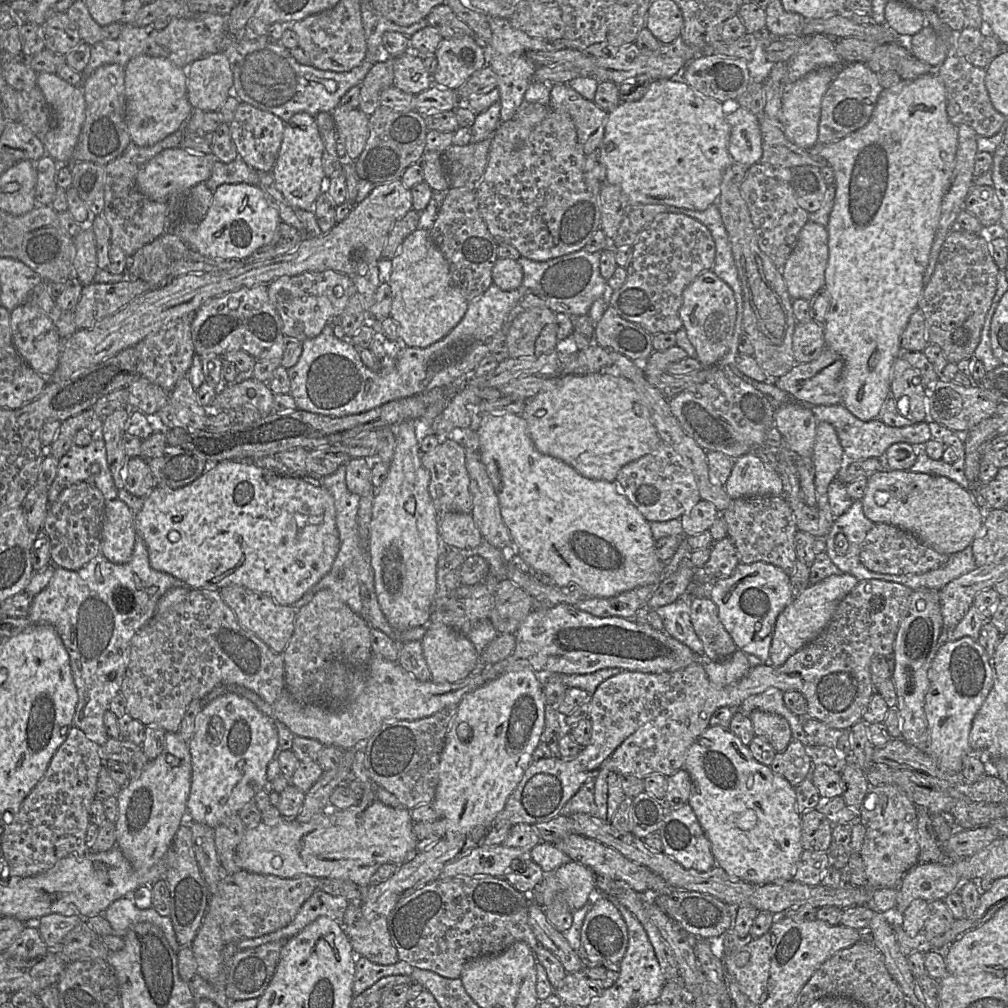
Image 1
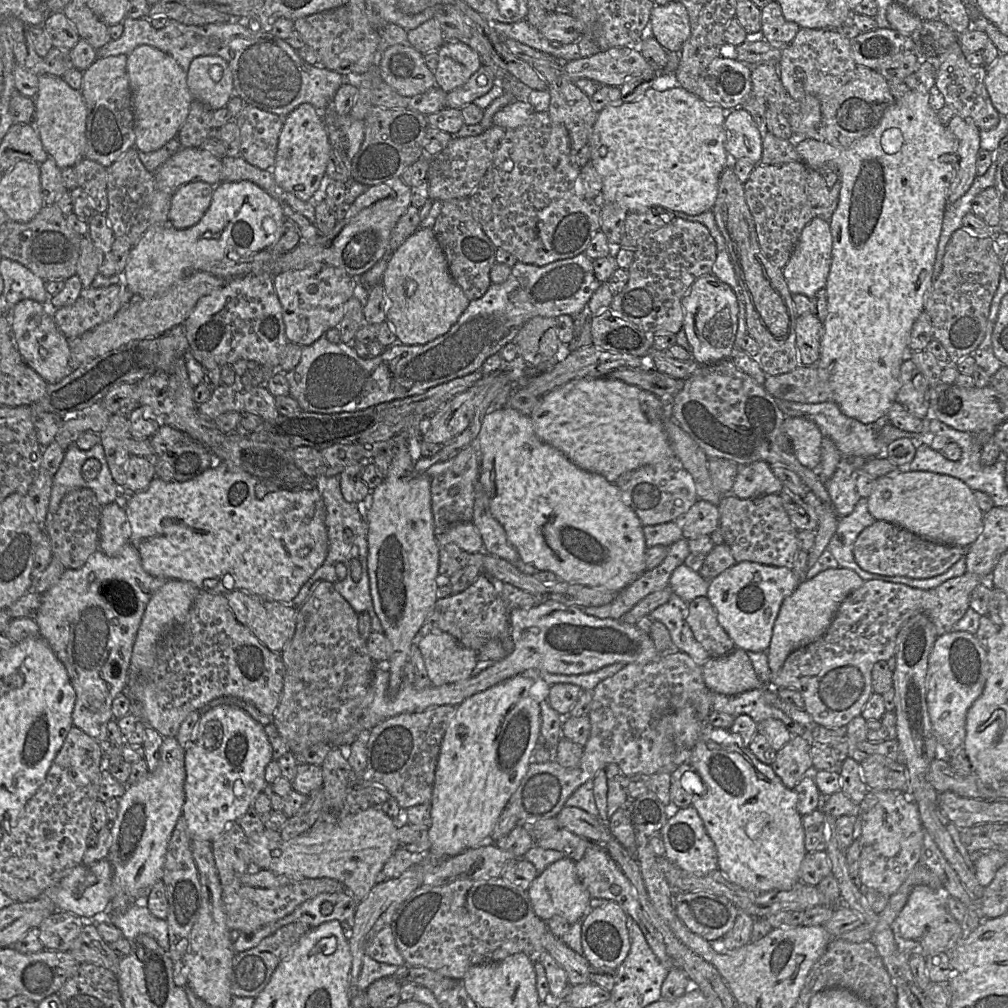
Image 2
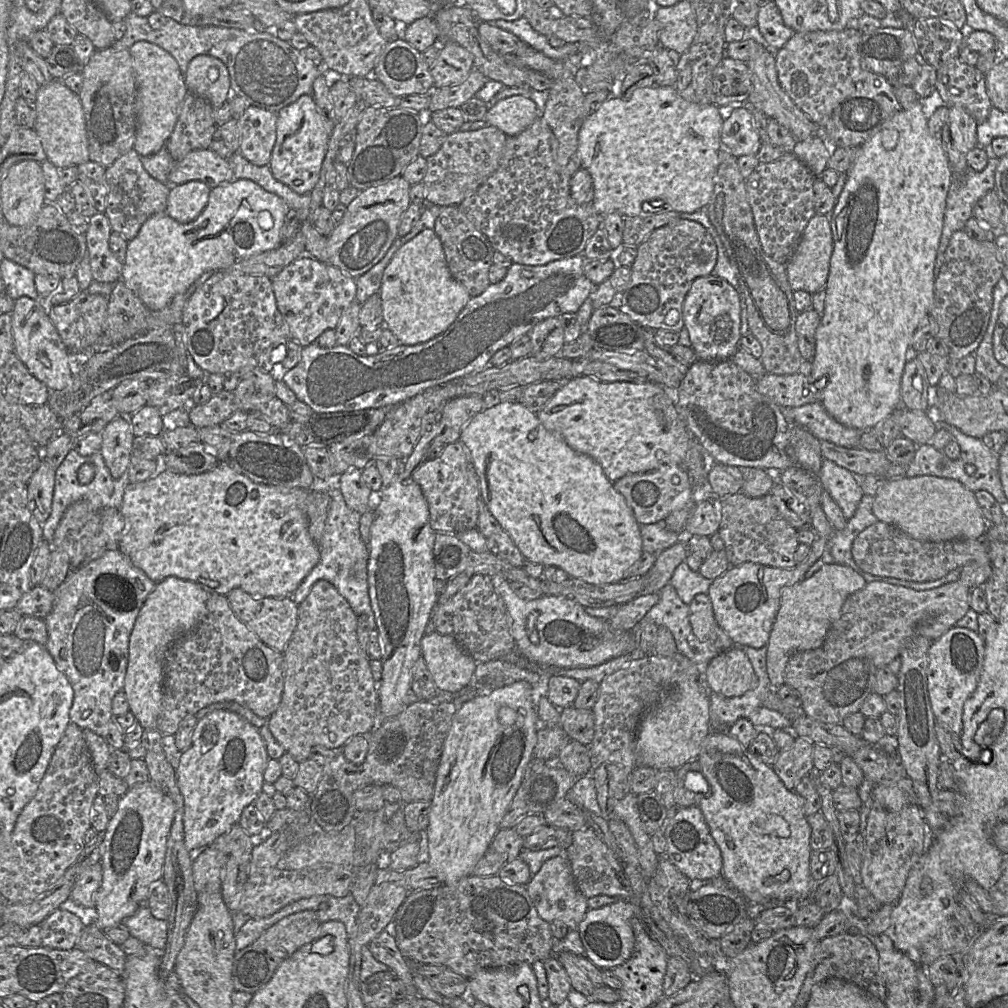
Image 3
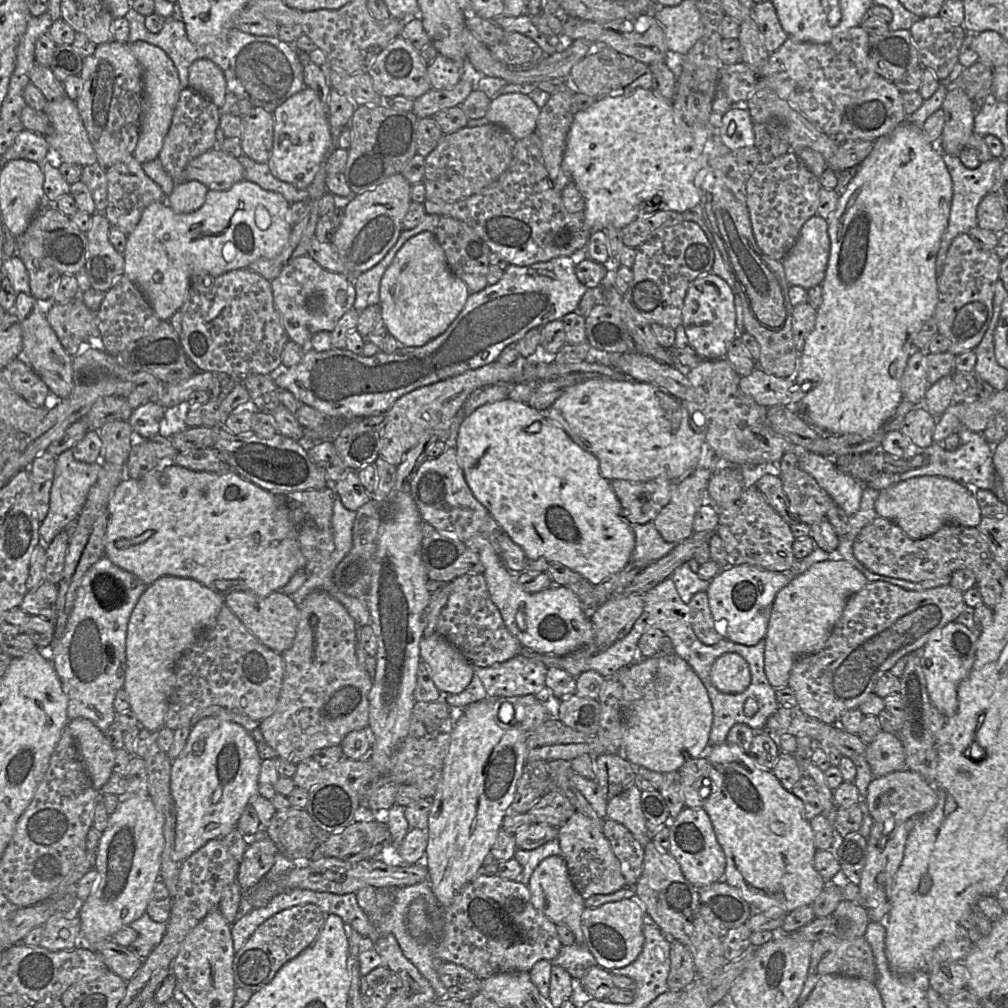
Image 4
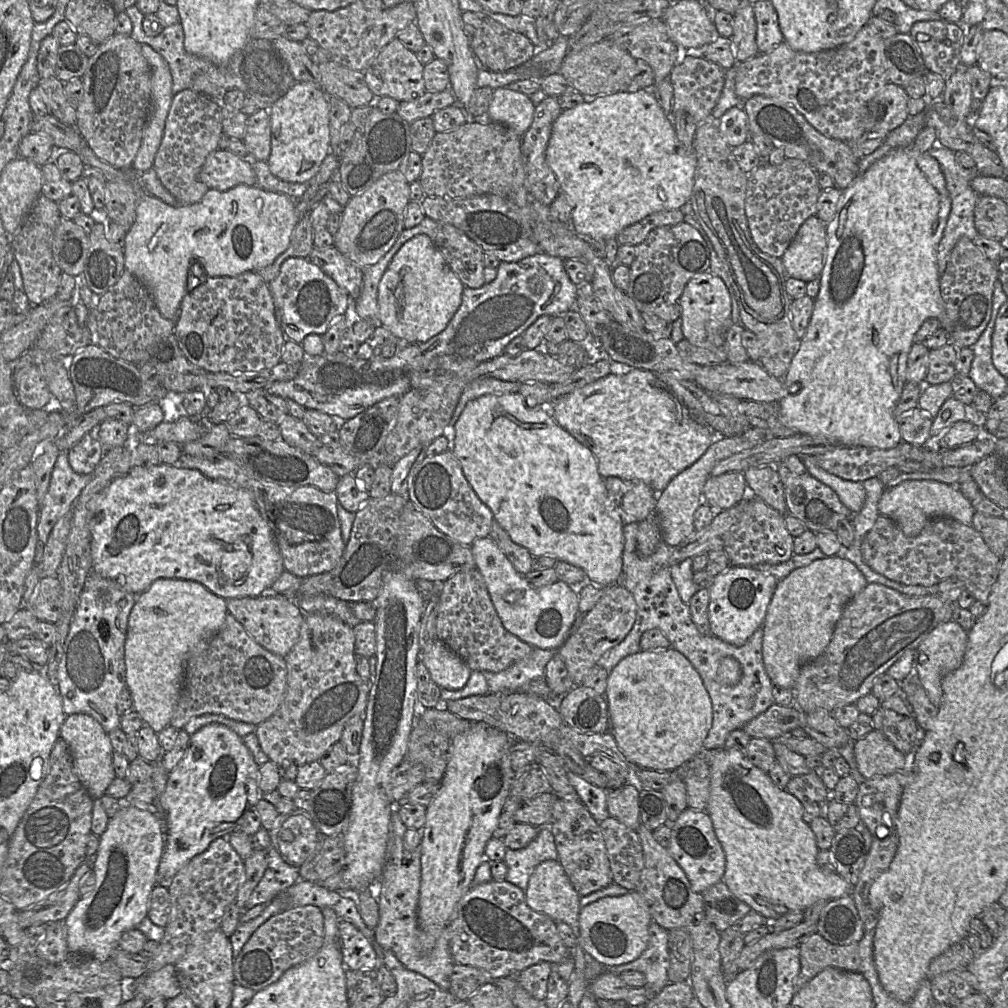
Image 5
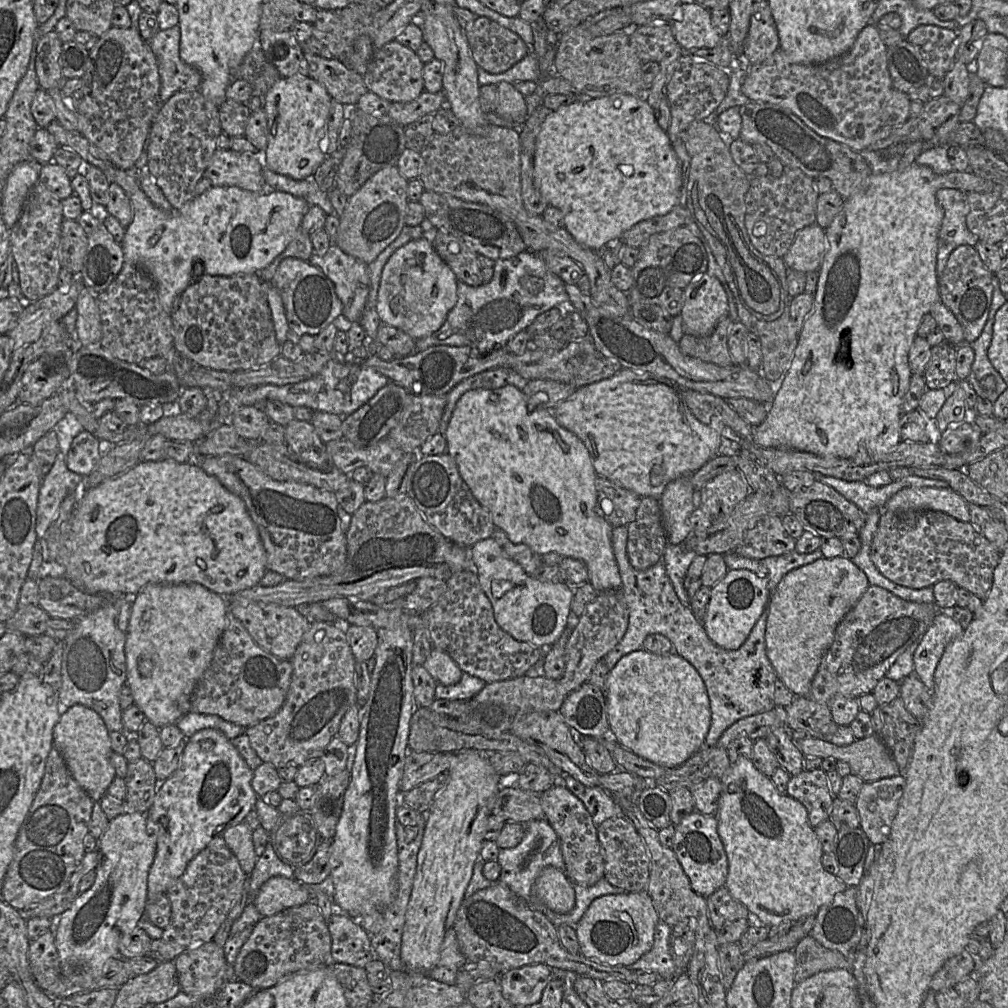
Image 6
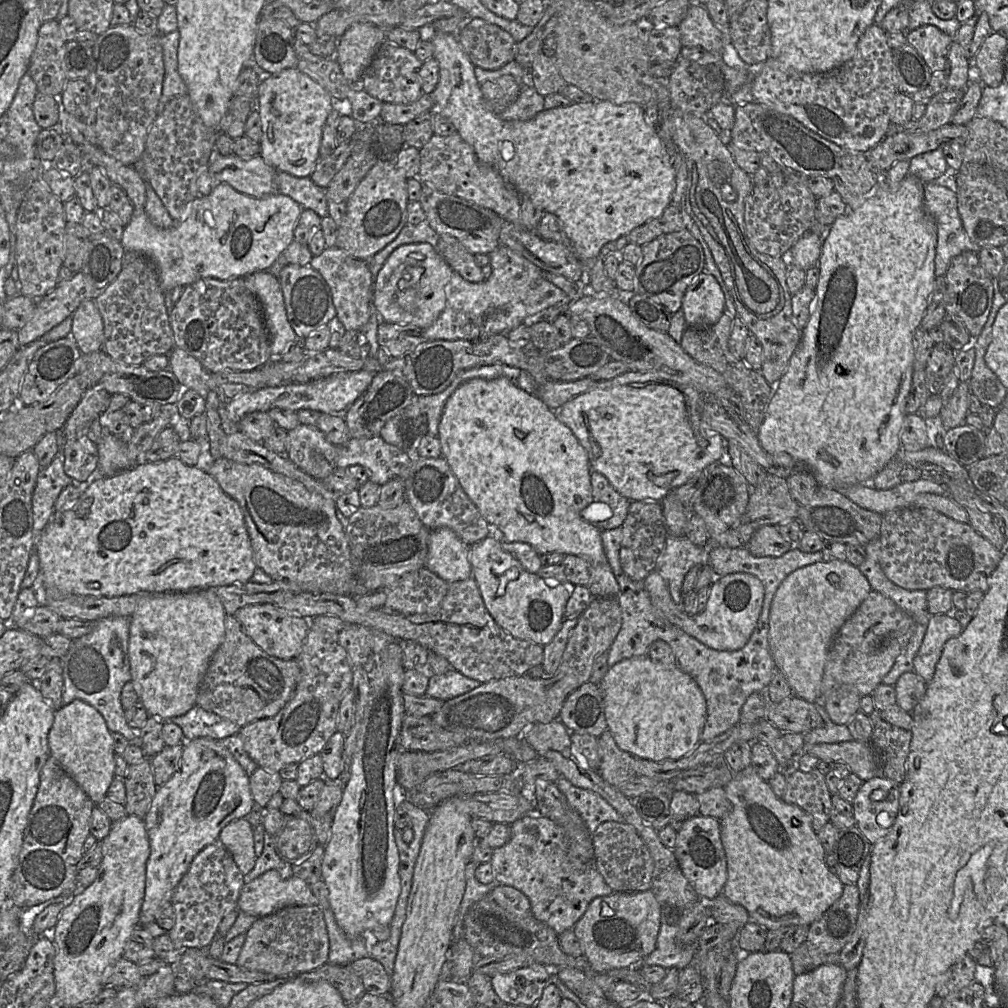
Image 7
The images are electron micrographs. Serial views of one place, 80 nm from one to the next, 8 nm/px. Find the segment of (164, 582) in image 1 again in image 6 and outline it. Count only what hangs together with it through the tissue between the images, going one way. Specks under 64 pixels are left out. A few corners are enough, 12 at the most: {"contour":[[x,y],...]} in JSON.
{"contour":[[105,597],[64,640],[58,710],[126,733],[119,693],[133,599]]}

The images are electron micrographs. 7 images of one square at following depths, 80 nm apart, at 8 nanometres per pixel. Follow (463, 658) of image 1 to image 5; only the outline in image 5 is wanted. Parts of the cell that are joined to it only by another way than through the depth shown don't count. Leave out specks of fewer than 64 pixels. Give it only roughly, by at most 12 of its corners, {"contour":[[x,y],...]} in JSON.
{"contour":[[437,638],[421,651],[432,680],[446,690],[463,688],[472,672]]}

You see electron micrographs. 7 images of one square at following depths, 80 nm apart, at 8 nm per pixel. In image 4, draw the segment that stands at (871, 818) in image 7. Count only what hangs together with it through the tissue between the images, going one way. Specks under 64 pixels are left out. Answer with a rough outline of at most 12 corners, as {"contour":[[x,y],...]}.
{"contour":[[904,768],[875,777],[862,804],[901,824],[938,801],[933,783]]}

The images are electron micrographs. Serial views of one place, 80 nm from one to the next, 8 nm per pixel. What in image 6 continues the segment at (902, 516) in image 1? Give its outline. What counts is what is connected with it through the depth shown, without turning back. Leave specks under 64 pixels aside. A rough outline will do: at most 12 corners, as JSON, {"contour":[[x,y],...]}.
{"contour":[[908,487],[886,502],[897,514],[944,512],[970,522],[969,503],[951,488]]}

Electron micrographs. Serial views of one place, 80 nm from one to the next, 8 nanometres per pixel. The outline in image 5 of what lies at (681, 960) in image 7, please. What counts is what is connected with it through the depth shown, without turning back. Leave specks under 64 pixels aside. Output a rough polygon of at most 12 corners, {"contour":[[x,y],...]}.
{"contour":[[652,921],[645,951],[605,972],[638,971],[650,998],[669,982],[669,931]]}

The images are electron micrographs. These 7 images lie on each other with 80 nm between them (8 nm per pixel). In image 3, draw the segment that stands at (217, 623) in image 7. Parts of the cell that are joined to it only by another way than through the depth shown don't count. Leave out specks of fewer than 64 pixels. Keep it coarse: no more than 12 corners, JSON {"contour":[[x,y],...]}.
{"contour":[[156,583],[129,638],[123,691],[156,729],[168,653],[206,615],[209,593]]}

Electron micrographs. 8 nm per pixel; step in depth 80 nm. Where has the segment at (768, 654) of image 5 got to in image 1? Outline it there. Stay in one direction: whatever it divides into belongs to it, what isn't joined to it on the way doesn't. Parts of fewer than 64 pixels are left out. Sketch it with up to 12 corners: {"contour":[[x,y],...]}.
{"contour":[[858,583],[809,585],[776,619],[768,663],[782,666],[819,637]]}

